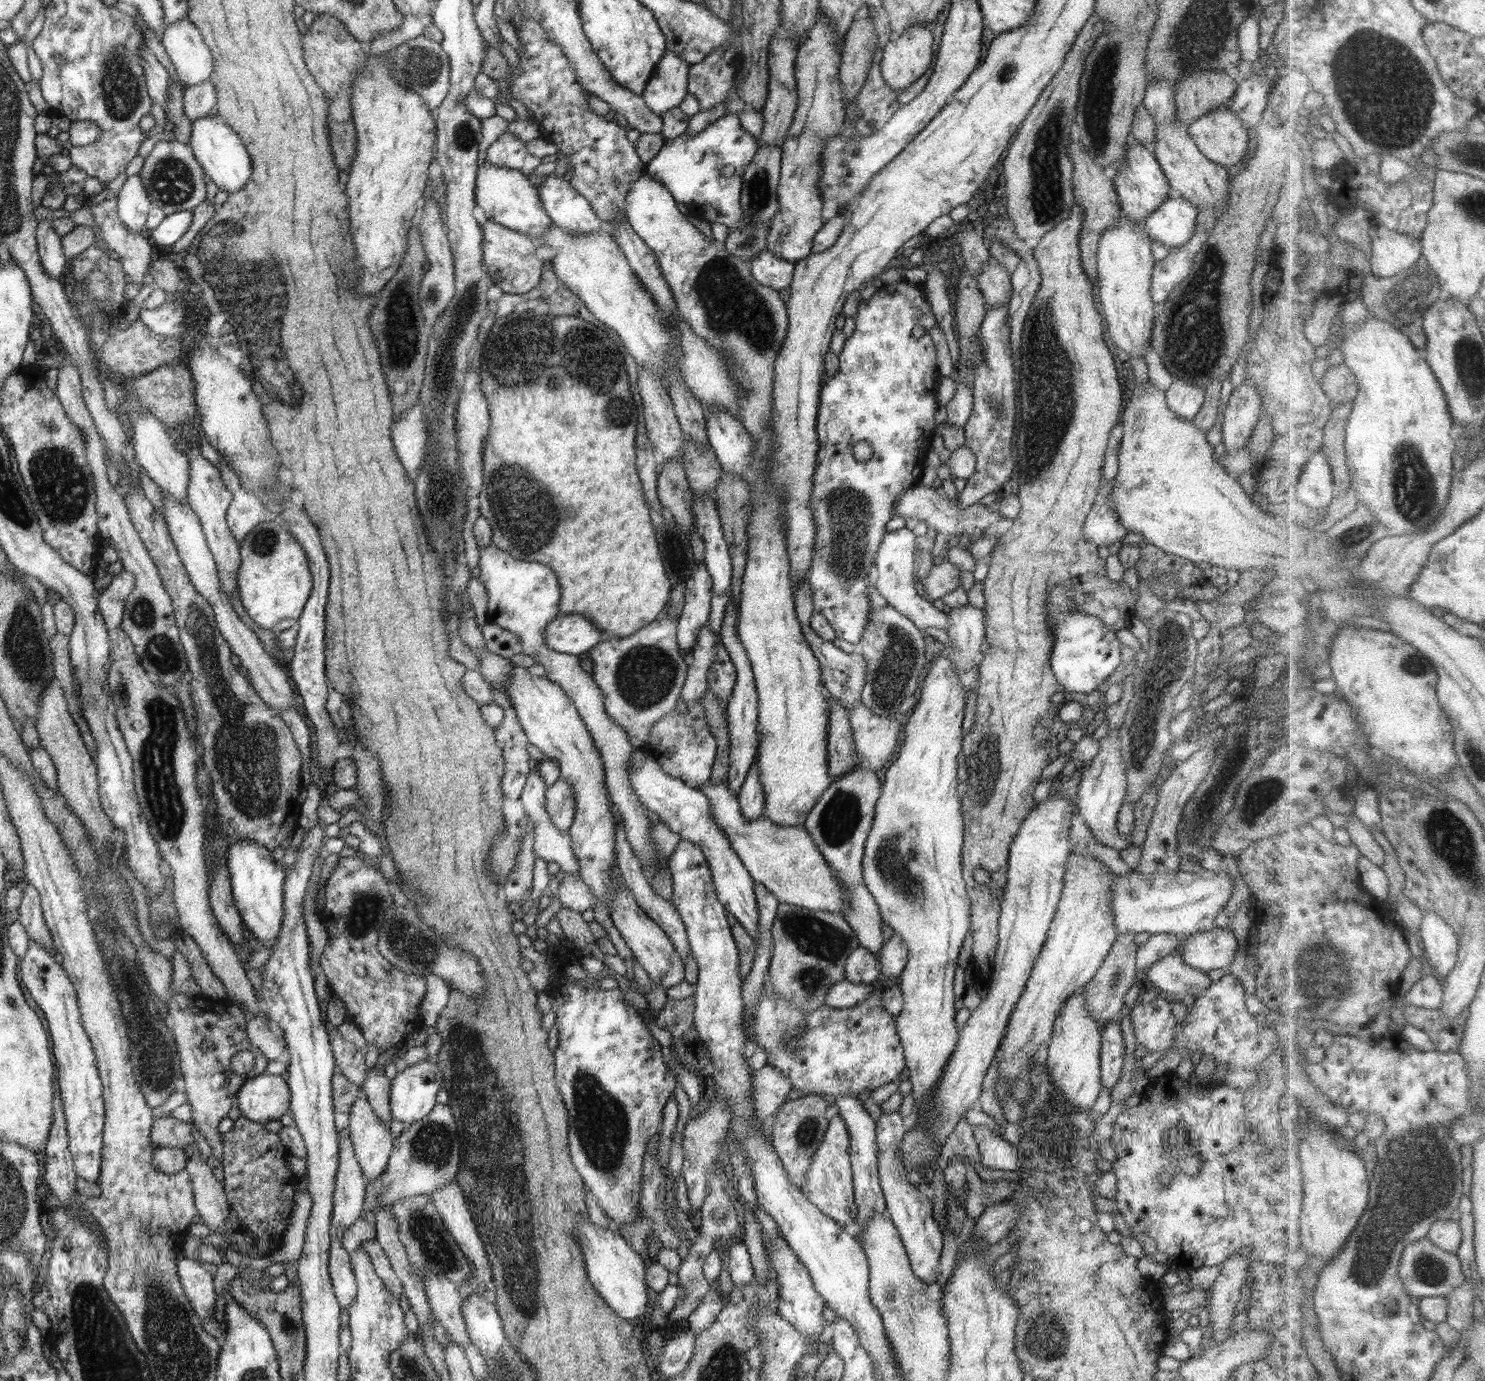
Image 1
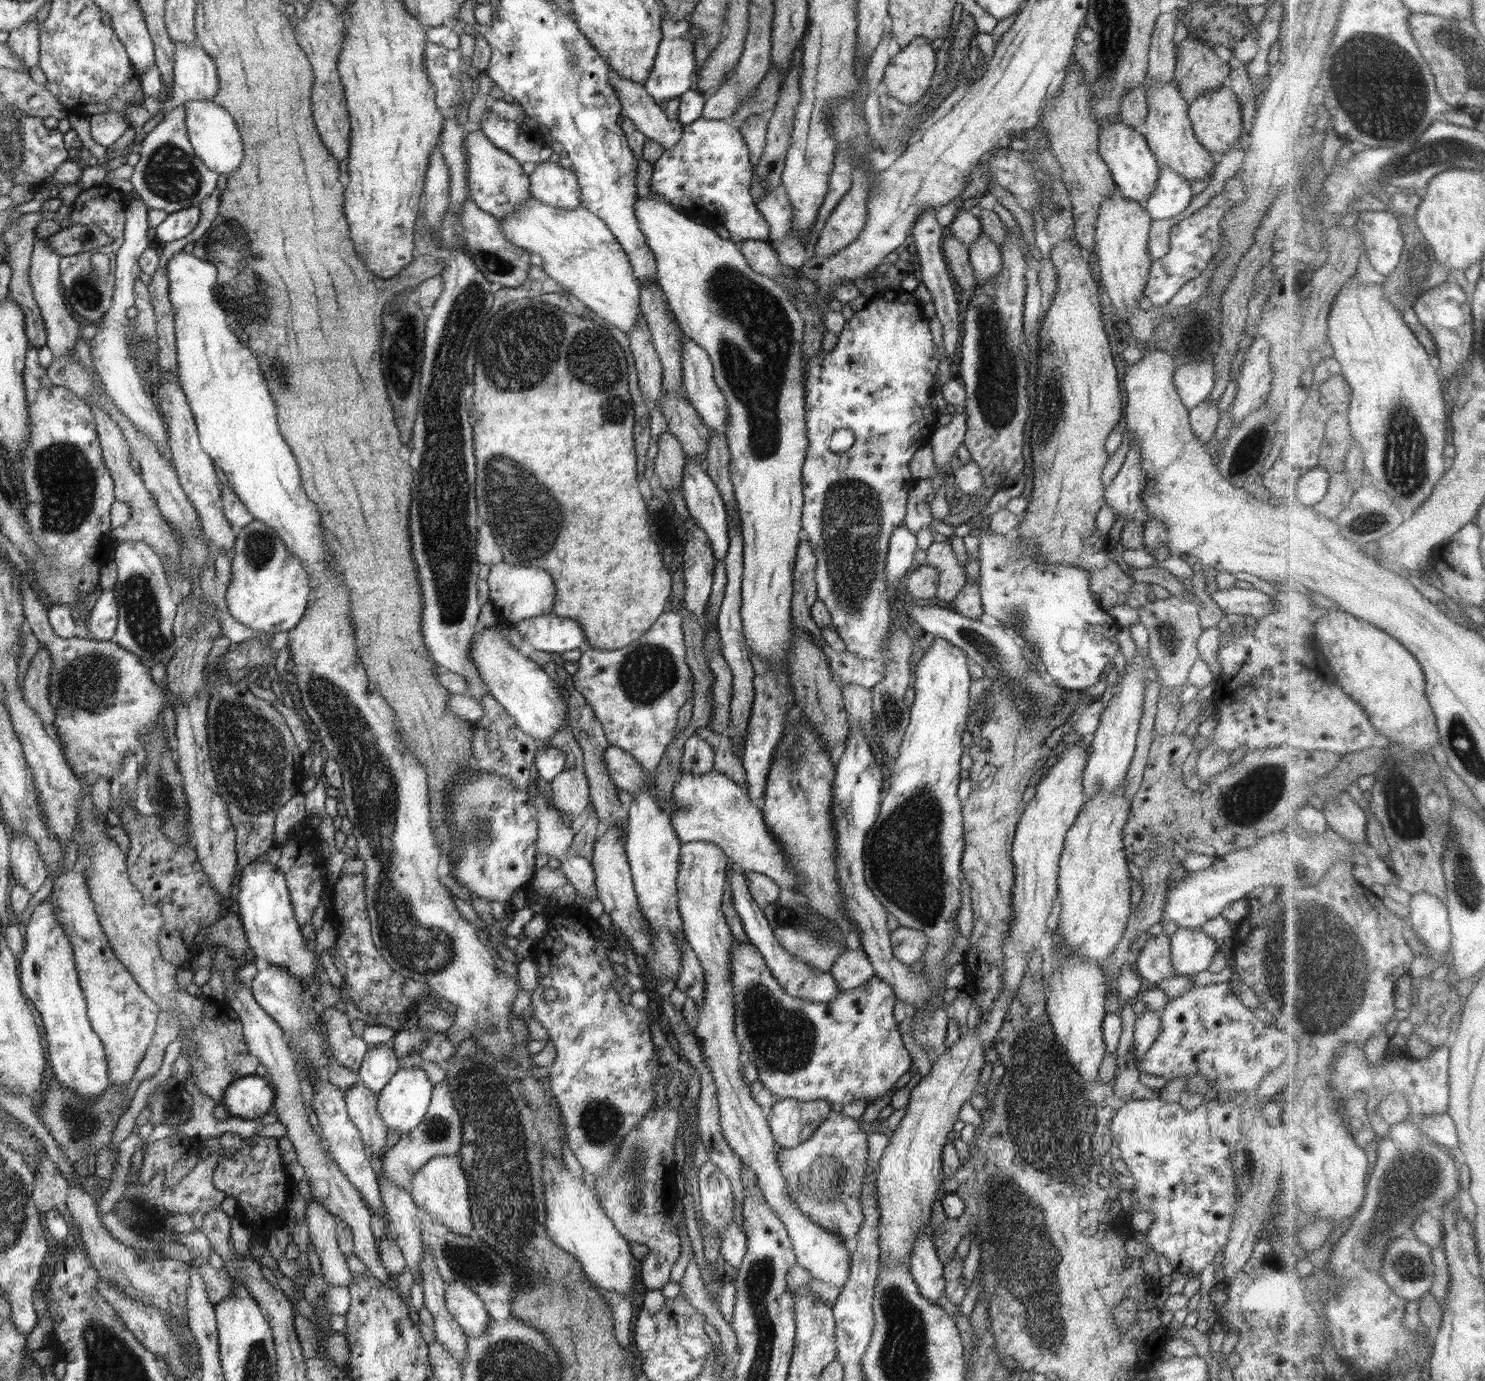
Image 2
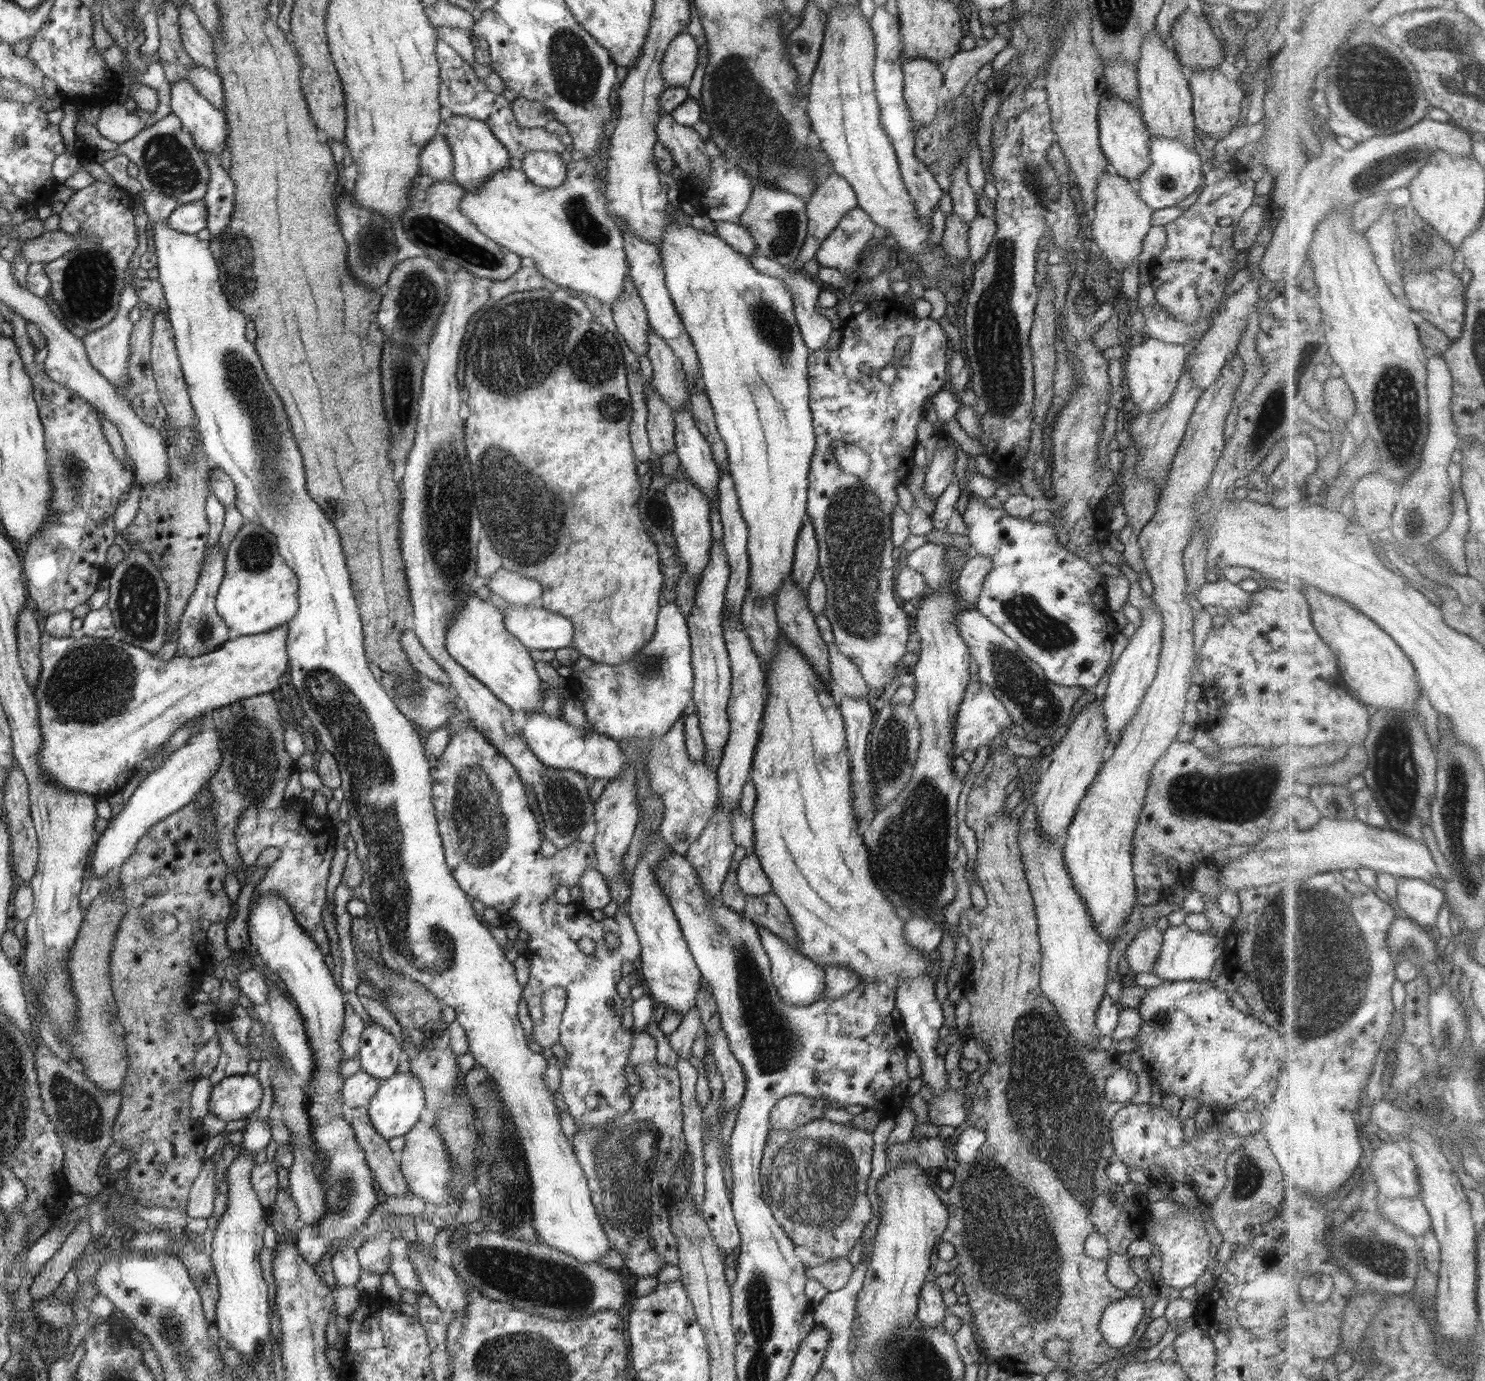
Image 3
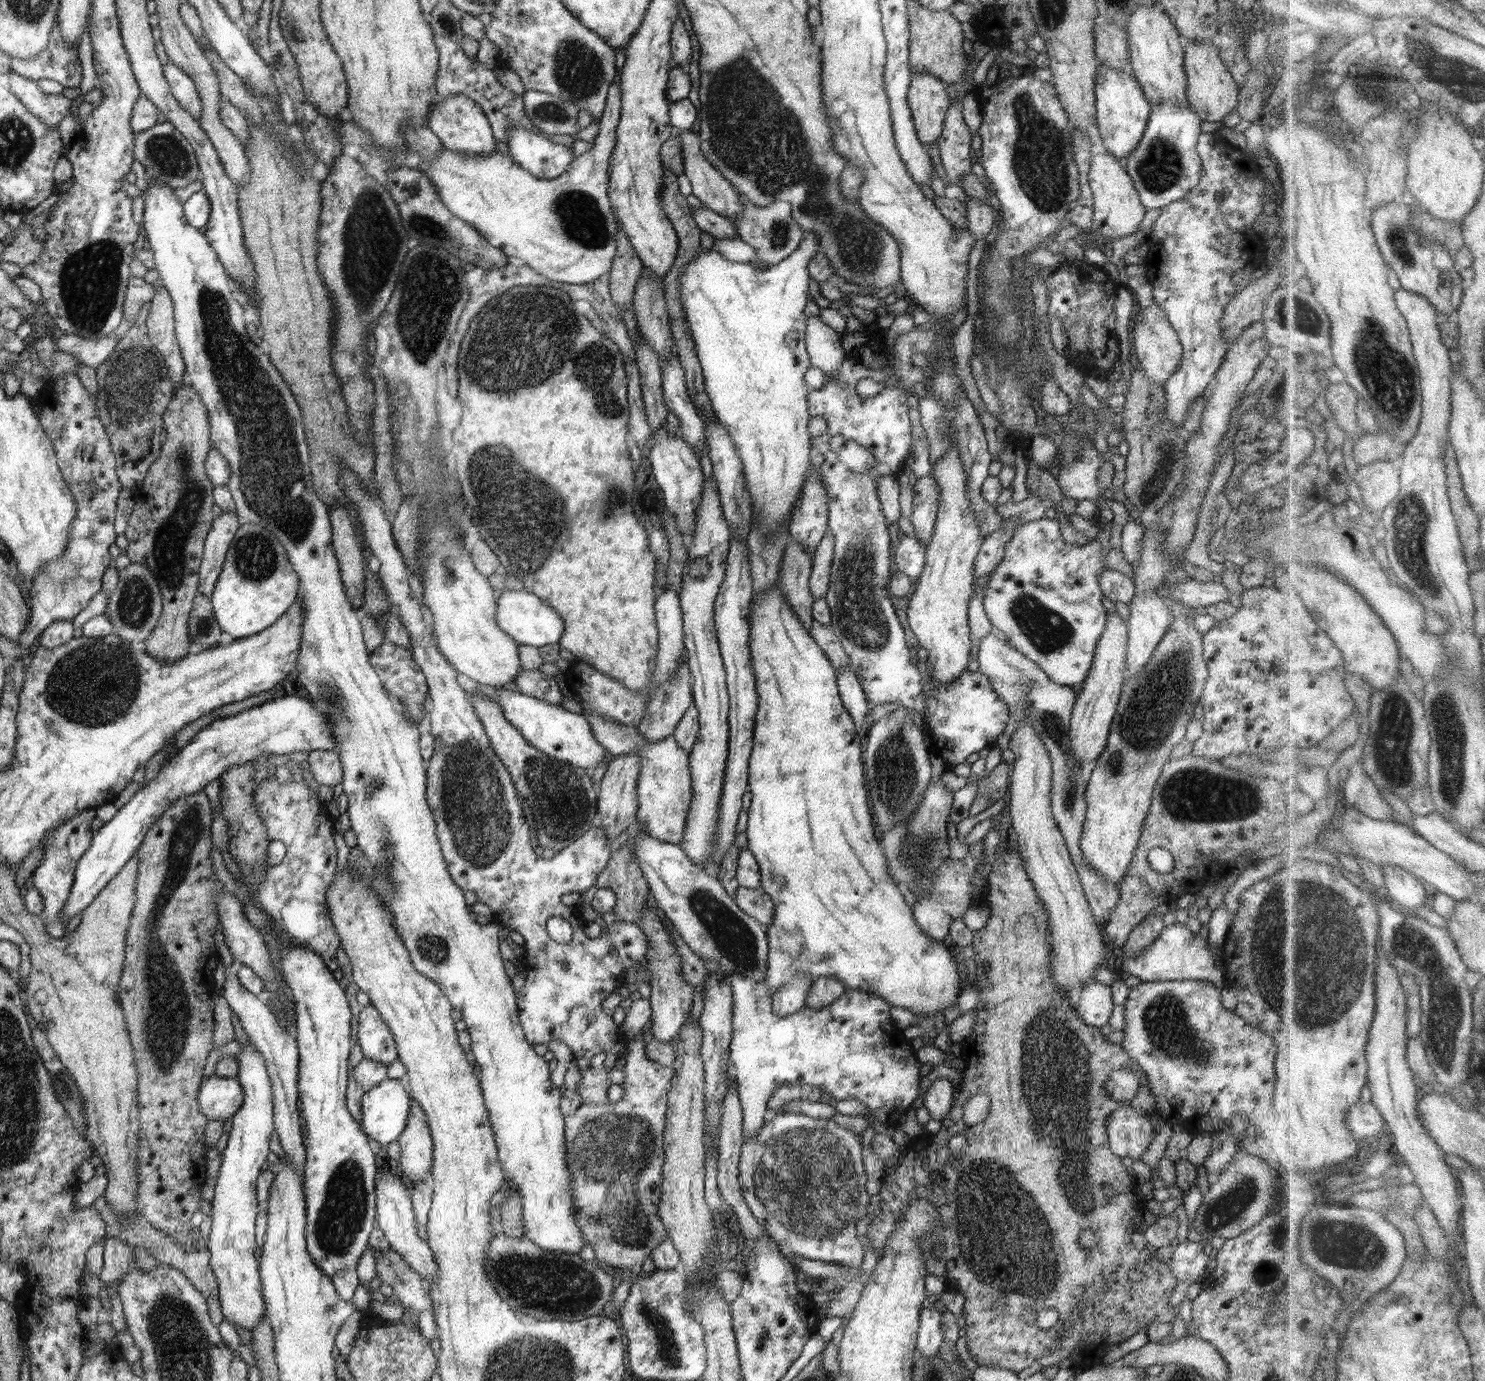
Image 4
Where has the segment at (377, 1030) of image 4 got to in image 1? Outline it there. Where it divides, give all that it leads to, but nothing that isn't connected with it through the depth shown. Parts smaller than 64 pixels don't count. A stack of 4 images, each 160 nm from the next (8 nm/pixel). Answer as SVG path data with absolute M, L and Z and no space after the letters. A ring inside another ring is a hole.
M376 1065L367 1070L366 1080L362 1084L362 1091L374 1108L374 1114L389 1125L394 1120L390 1113L390 1091L392 1081L384 1073L383 1067Z

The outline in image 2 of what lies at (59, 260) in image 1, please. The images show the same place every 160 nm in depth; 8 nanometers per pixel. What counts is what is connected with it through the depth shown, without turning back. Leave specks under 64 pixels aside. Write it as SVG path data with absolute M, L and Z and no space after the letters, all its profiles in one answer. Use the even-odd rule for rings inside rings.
M37 238L34 243L29 268L29 283L33 290L33 298L41 312L47 330L46 345L53 352L54 359L61 359L70 354L76 344L79 330L81 330L80 324L74 320L74 316L70 315L62 299L62 294L60 294L60 257L62 256L53 252L47 245L47 239Z

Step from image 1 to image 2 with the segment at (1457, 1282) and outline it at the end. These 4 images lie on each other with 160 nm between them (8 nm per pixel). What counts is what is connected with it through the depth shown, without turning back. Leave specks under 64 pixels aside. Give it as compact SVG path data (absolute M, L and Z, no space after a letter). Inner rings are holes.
M1417 1236L1395 1238L1388 1247L1382 1263L1382 1273L1388 1284L1408 1300L1418 1300L1433 1289L1436 1282L1436 1261L1433 1246L1420 1240Z

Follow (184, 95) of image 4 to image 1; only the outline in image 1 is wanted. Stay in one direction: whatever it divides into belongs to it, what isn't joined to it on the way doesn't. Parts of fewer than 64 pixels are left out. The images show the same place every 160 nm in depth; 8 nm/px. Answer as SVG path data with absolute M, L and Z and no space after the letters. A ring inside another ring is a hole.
M216 114L213 118L204 117L191 121L189 145L195 160L220 190L235 193L249 182L253 173L253 160L238 132L222 116Z

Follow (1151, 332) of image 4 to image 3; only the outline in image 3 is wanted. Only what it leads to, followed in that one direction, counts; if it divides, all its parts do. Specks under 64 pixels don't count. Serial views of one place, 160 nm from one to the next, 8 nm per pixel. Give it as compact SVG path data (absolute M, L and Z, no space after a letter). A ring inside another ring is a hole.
M1146 336L1140 343L1128 343L1122 370L1128 391L1126 401L1142 413L1149 413L1166 404L1182 376L1189 356L1185 345L1170 344L1166 341Z

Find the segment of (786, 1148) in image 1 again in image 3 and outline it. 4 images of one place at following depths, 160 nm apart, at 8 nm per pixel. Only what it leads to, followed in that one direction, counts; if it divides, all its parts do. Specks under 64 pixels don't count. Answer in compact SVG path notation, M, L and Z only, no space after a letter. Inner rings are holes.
M803 1094L785 1096L770 1112L770 1128L792 1132L794 1128L810 1124L812 1120L823 1119L826 1109L832 1106L834 1104L824 1098L817 1099Z

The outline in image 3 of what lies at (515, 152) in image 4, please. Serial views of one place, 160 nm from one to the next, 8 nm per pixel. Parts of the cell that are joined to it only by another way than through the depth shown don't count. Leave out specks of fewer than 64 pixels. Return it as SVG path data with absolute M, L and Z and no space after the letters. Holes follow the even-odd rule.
M526 152L522 160L522 172L534 184L553 189L560 186L566 178L566 164L561 154L554 152Z

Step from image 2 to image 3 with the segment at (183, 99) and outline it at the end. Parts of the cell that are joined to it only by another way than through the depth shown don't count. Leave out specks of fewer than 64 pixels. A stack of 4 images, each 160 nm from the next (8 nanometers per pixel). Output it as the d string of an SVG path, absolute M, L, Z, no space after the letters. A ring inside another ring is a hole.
M192 65L189 75L184 80L188 80L194 88L205 97L214 107L224 112L224 90L222 86L222 80L218 73L206 69L199 65Z

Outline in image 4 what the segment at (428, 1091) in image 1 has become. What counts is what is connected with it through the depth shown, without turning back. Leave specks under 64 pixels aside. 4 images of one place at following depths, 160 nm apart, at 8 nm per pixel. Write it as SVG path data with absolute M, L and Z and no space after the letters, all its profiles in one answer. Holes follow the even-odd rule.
M388 1078L367 1090L360 1103L366 1136L385 1149L405 1131L413 1102L400 1079Z

